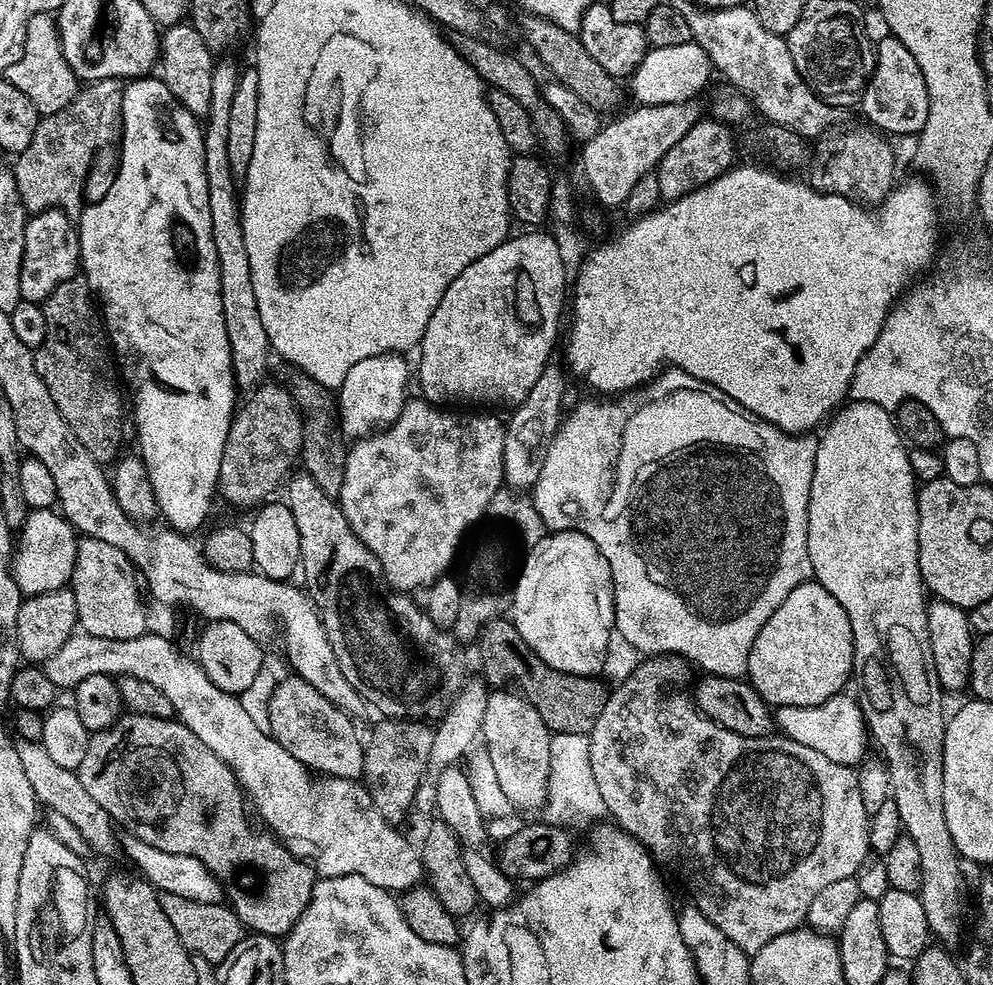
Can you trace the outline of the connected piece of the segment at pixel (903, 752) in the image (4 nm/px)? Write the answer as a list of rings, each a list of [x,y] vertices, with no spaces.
[[[861,400],[853,401],[841,407],[827,423],[823,429],[823,436],[819,437],[815,452],[815,470],[812,485],[810,486],[810,502],[808,503],[808,537],[806,546],[810,554],[810,566],[812,576],[817,584],[821,584],[834,598],[838,598],[838,603],[842,605],[842,610],[846,610],[846,618],[850,618],[850,630],[854,634],[854,665],[855,675],[860,676],[860,696],[859,703],[864,710],[864,722],[871,739],[880,747],[879,755],[885,764],[888,765],[888,777],[892,783],[890,789],[891,799],[895,800],[898,806],[898,814],[902,814],[904,823],[903,835],[909,836],[918,846],[918,855],[922,857],[922,886],[919,890],[919,898],[922,902],[922,910],[926,910],[926,922],[928,931],[933,937],[936,936],[943,947],[952,950],[959,942],[960,935],[964,932],[964,872],[960,869],[962,857],[954,846],[954,838],[950,838],[950,830],[946,826],[946,814],[944,813],[944,803],[942,802],[942,786],[944,785],[944,725],[946,723],[946,711],[944,712],[944,700],[940,679],[936,676],[936,667],[932,665],[932,651],[928,649],[928,604],[924,579],[918,566],[918,502],[916,494],[918,491],[918,481],[913,474],[913,467],[910,466],[909,449],[905,439],[891,411],[870,402]]]

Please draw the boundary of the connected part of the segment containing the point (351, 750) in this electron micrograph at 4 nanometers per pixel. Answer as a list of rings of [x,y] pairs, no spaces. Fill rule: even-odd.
[[[299,676],[281,679],[273,690],[269,704],[270,734],[298,762],[321,777],[333,776],[343,780],[359,781],[364,774],[364,744],[362,736],[352,725],[353,717],[330,702],[310,682]]]

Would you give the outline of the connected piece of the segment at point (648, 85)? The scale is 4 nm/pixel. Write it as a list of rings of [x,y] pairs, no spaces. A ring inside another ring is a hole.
[[[697,44],[682,46],[649,47],[640,65],[632,72],[632,96],[637,105],[662,106],[663,104],[686,104],[695,101],[708,79],[714,76],[714,69],[708,55]]]

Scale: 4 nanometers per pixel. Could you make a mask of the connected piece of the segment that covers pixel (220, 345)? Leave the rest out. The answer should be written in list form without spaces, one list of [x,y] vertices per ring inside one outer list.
[[[137,78],[125,83],[118,121],[124,127],[124,137],[120,140],[120,169],[108,188],[108,193],[97,204],[89,203],[78,217],[80,234],[80,263],[83,279],[92,287],[95,299],[102,309],[102,319],[108,330],[108,339],[117,361],[124,360],[122,376],[132,387],[130,396],[130,416],[136,425],[135,443],[140,444],[138,455],[144,461],[150,484],[154,488],[154,498],[159,504],[159,515],[171,524],[188,524],[188,472],[208,472],[208,464],[220,464],[222,450],[220,440],[230,434],[232,418],[238,409],[238,389],[232,373],[230,358],[230,338],[226,338],[226,322],[222,318],[222,298],[220,297],[220,267],[214,254],[214,234],[210,234],[210,194],[206,194],[206,158],[204,157],[204,134],[197,117],[186,110],[170,94],[170,90],[159,78]]]

